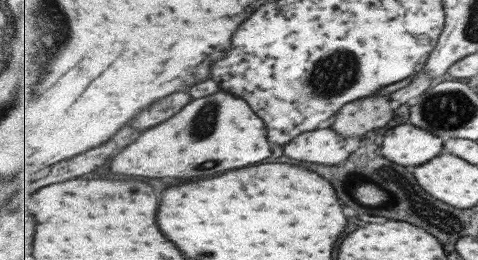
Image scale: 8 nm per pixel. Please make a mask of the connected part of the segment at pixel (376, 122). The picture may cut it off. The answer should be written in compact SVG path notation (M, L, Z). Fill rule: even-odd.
M374 95L342 107L330 128L346 137L363 139L365 133L386 127L394 119L396 105L388 95Z

